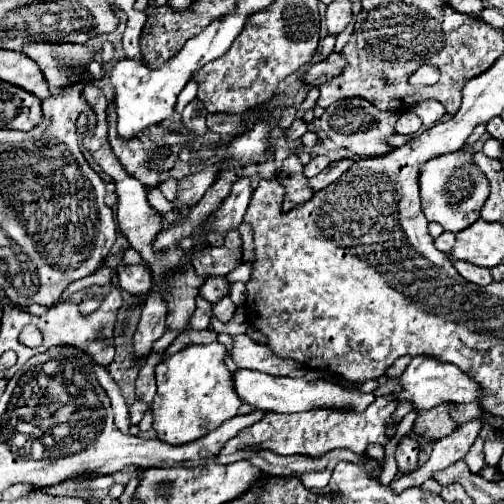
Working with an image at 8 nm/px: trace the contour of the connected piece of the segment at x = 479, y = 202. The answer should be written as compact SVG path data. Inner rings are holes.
M462 149L430 159L420 169L420 197L422 197L424 215L428 221L436 221L452 233L470 227L470 223L474 223L480 217L480 209L488 199L488 191L490 187L486 175L472 163L472 153ZM450 195L466 195L466 197L458 201L452 199Z

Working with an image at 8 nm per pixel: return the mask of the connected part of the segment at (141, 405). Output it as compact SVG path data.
M136 399L132 405L130 405L130 421L132 423L140 423L144 411L148 409L148 405L142 401L142 399Z

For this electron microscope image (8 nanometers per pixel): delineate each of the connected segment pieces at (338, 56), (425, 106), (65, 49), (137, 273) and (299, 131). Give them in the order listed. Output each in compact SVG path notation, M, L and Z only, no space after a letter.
M330 53L324 61L310 65L308 71L304 73L302 81L306 85L322 85L324 81L338 75L340 69L344 69L344 55L342 53Z
M436 101L418 103L418 105L414 105L410 111L416 113L416 115L422 119L422 123L424 123L426 127L438 123L438 121L444 117L444 113L446 113L446 109L444 109L440 103L436 103Z
M26 43L22 51L40 65L52 95L58 95L62 87L76 83L92 61L92 49L86 45Z
M118 265L118 285L130 297L146 297L152 287L154 279L152 273L144 269L144 265Z
M294 119L294 123L292 123L290 129L286 131L286 137L288 137L288 139L298 139L298 137L302 137L306 131L308 131L308 123L306 123L304 119Z

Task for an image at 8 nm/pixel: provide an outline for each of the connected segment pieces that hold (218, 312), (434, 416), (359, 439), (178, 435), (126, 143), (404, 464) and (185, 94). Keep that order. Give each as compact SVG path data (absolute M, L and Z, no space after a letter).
M224 295L224 299L220 299L220 301L216 301L212 305L212 317L218 319L218 321L222 321L222 323L230 321L232 315L234 315L234 311L236 311L236 305L232 303L232 299L228 295Z
M440 403L438 407L432 407L432 411L420 411L414 421L414 431L418 435L442 439L450 435L450 431L456 427L454 417L450 415L454 403Z
M384 395L370 403L364 413L352 413L352 411L328 411L328 407L318 407L304 413L264 413L264 419L254 423L252 427L246 427L244 431L238 431L236 437L232 437L224 449L218 455L216 463L234 463L240 459L246 459L252 451L258 449L272 449L278 455L310 455L320 457L332 449L350 449L354 453L364 453L368 445L372 443L388 443L392 441L386 435L388 423L392 421L392 415L396 411L398 403L390 395Z
M222 343L188 345L156 367L158 393L152 401L152 427L158 439L170 445L186 445L216 431L238 413L242 401L232 387L232 373L224 365L224 353L226 347Z
M110 107L108 111L108 125L110 125L110 133L108 133L108 139L110 139L110 145L116 153L116 157L120 159L122 167L132 175L136 177L144 187L156 187L162 177L158 177L162 171L168 171L174 167L176 159L178 159L178 149L182 143L186 143L190 149L192 149L192 141L194 137L192 135L186 135L186 133L176 133L172 127L168 125L152 125L144 131L140 131L140 135L136 135L134 139L122 139L116 135L116 113L114 109Z
M410 437L400 439L396 447L396 461L398 461L400 473L408 473L418 467L418 453L420 449L418 449L418 443L414 443L414 439Z
M190 80L178 96L175 113L182 113L186 105L196 98L198 85L196 81Z

